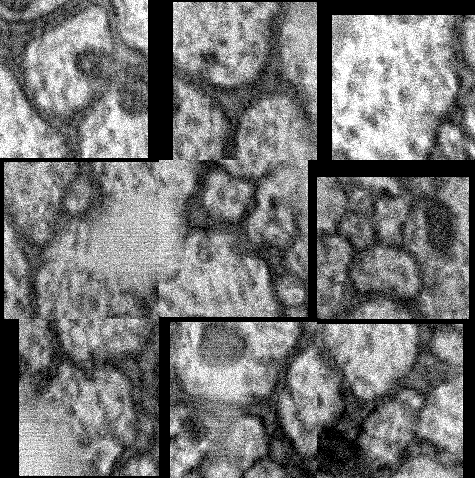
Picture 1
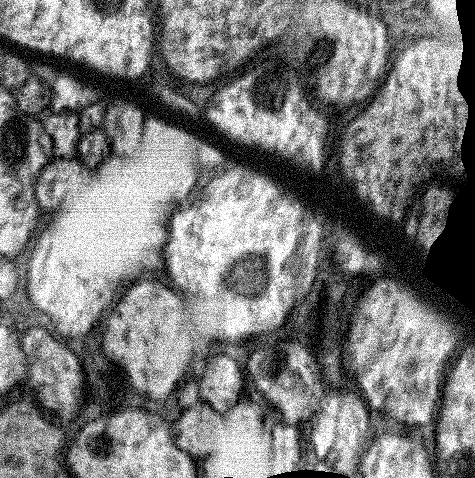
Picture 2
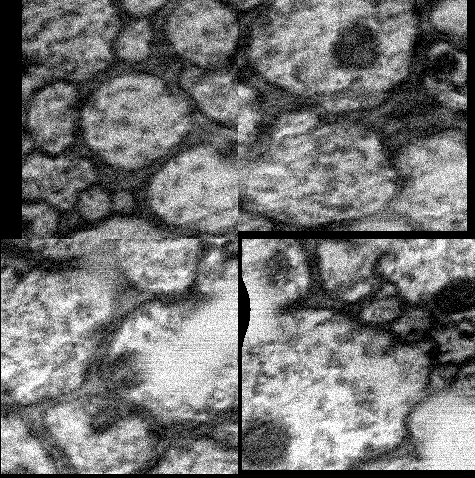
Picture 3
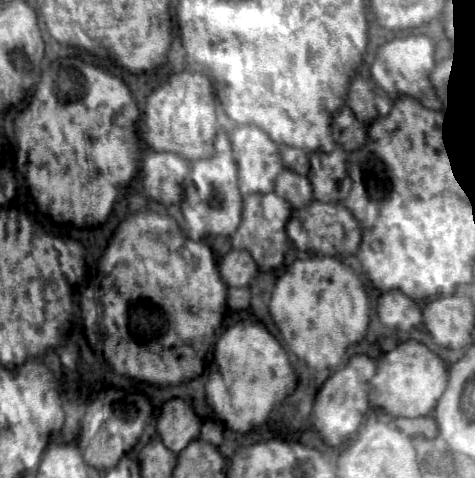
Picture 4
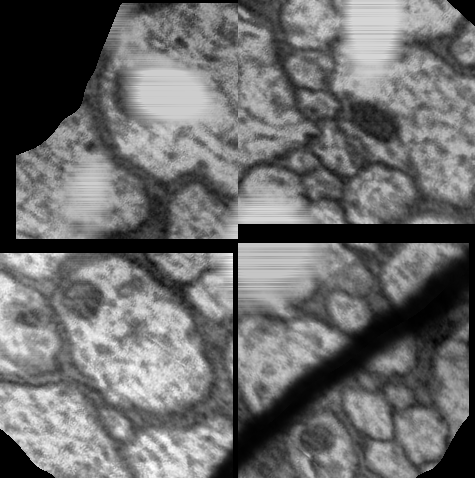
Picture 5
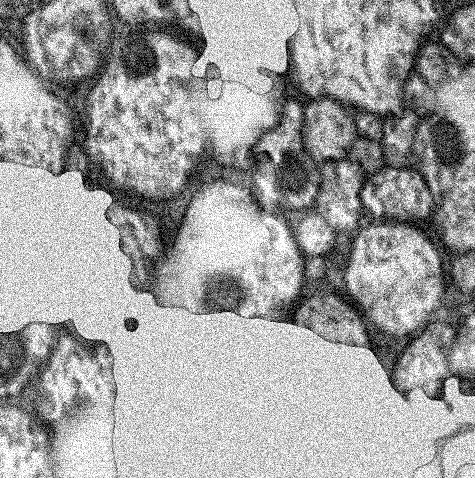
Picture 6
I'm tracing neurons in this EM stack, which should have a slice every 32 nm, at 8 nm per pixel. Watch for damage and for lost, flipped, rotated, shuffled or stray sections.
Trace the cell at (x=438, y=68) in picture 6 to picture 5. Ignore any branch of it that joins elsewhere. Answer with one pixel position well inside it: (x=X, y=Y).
(x=309, y=70)

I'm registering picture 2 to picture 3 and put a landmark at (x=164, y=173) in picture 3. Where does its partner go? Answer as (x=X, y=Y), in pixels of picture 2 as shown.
(x=129, y=300)

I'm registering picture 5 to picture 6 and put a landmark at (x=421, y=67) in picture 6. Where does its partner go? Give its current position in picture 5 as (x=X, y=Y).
(x=299, y=81)

